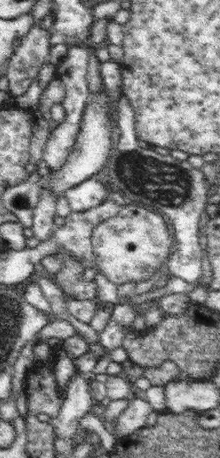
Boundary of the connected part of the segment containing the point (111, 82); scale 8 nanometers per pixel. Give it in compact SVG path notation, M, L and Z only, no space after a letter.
M110 60L105 62L98 62L97 70L101 73L101 83L103 83L103 92L99 94L90 94L88 98L88 106L85 108L84 120L81 120L81 129L77 134L77 141L73 146L73 151L69 154L68 159L62 167L58 167L55 170L50 169L48 173L41 172L41 178L38 182L40 184L40 192L48 190L55 196L63 195L65 190L73 188L81 184L84 180L87 180L97 174L104 166L107 165L108 156L112 150L111 146L111 112L116 110L114 102L118 101L118 98L123 94L121 88L122 74L119 63Z

